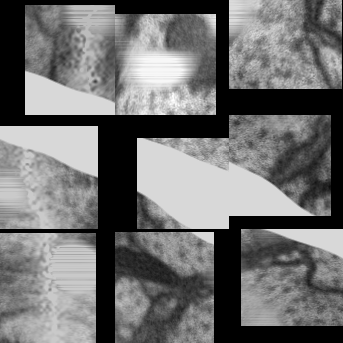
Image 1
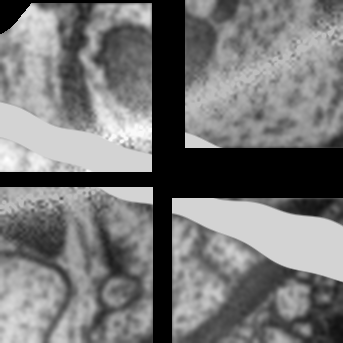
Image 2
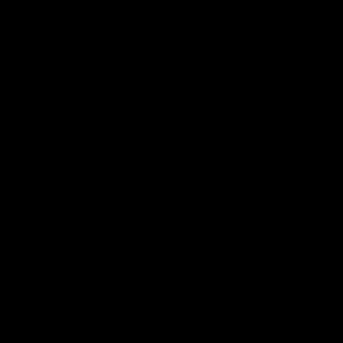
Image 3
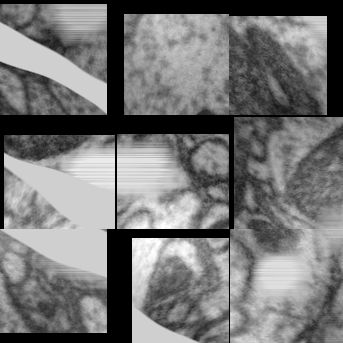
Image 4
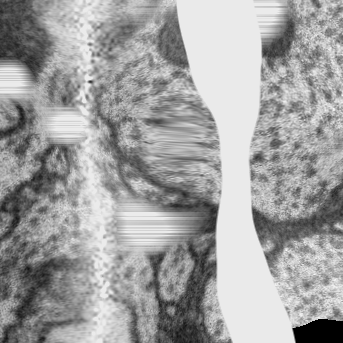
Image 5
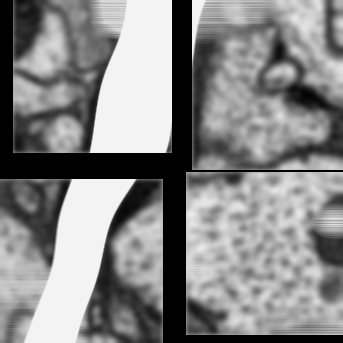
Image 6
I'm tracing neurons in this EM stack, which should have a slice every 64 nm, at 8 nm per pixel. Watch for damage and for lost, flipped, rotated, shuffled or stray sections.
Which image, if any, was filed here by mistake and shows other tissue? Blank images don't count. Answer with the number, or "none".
4

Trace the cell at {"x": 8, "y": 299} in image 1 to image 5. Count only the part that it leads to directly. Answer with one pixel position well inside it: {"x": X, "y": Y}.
{"x": 80, "y": 295}

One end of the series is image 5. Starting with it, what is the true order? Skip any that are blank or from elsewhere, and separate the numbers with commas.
5, 1, 6, 2

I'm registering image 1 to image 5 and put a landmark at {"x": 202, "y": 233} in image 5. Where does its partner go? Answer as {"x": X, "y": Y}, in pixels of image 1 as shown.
{"x": 149, "y": 281}

